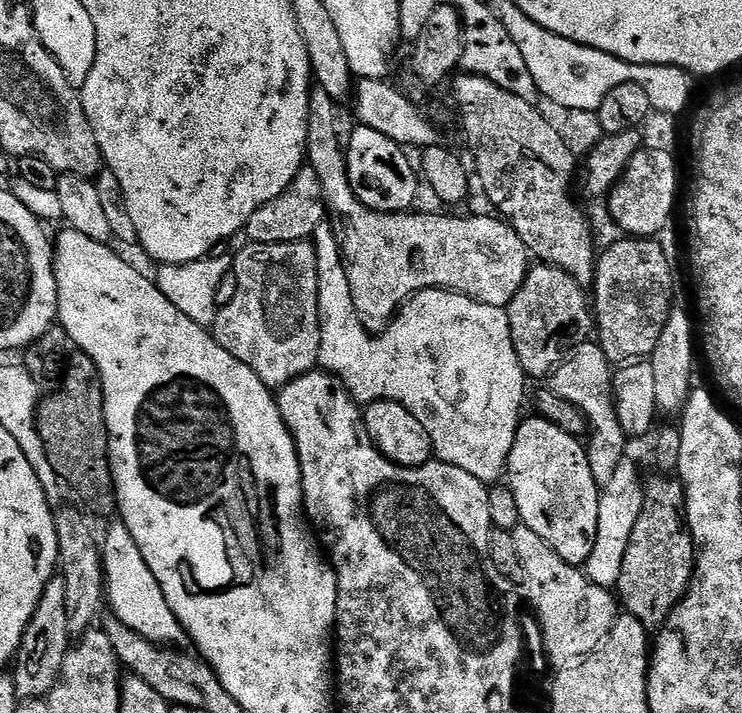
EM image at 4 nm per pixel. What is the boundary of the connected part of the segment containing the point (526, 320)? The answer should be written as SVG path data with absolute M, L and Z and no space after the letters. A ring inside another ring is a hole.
M538 264L529 269L523 286L508 304L505 316L510 326L512 344L527 377L546 378L563 361L562 352L558 349L562 344L559 334L566 322L568 310L562 301L561 290L577 289L577 286L577 282L565 271Z

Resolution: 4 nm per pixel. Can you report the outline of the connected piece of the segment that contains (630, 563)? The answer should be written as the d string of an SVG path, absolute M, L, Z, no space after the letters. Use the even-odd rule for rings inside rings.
M640 516L629 540L614 592L625 613L640 619L647 626L663 626L676 604L683 599L686 590L684 581L689 580L690 572L688 568L668 568L672 560L664 556L664 548L648 544L648 536L656 536L656 532L652 532L652 520L648 520L648 516Z

